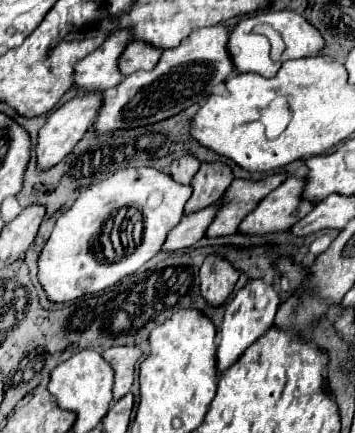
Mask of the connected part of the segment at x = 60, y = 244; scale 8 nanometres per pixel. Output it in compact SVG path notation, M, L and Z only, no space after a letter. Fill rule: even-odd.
M129 167L129 169L117 171L115 175L111 175L105 181L99 181L99 183L91 185L89 189L85 189L81 193L81 197L73 203L73 207L57 219L57 223L51 231L51 237L41 251L39 281L47 293L47 297L51 301L59 303L59 301L77 299L77 297L87 295L87 293L103 291L103 289L115 285L119 279L123 279L123 277L135 273L139 267L143 267L151 257L155 257L161 251L163 243L165 243L165 247L163 247L165 251L175 251L175 249L195 245L205 235L207 227L213 223L217 211L223 205L223 199L215 201L213 205L209 205L205 209L199 209L199 211L183 217L185 203L189 201L191 195L193 195L191 185L181 185L169 173L163 173L163 171L153 169L153 167L137 167L137 169Z

